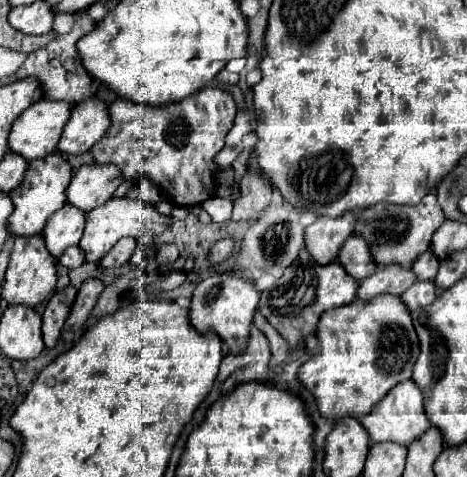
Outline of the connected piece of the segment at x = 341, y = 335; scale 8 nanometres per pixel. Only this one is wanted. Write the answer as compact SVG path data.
M374 297L370 301L354 301L344 307L328 309L322 313L318 321L316 337L320 341L320 353L312 355L300 369L298 369L298 381L310 389L310 393L316 399L318 413L326 419L342 419L342 417L364 417L370 413L370 409L386 397L386 393L410 379L412 365L418 359L418 337L414 331L414 325L410 321L410 313L402 309L402 301L398 297Z

